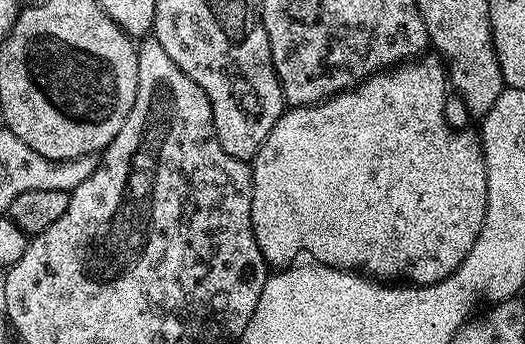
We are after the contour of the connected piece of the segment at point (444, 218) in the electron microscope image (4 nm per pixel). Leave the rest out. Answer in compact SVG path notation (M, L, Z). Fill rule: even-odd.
M422 55L383 69L380 73L373 73L361 85L348 89L345 93L338 93L318 105L299 105L283 112L252 162L252 231L267 266L286 267L297 262L301 253L307 253L310 256L307 258L313 259L319 265L331 265L333 269L348 269L363 275L373 275L386 283L401 279L411 285L431 285L452 275L458 270L460 263L464 263L468 251L472 251L472 243L476 243L480 235L486 214L488 179L484 151L477 132L453 129L446 122L448 70L441 56L430 56Z

